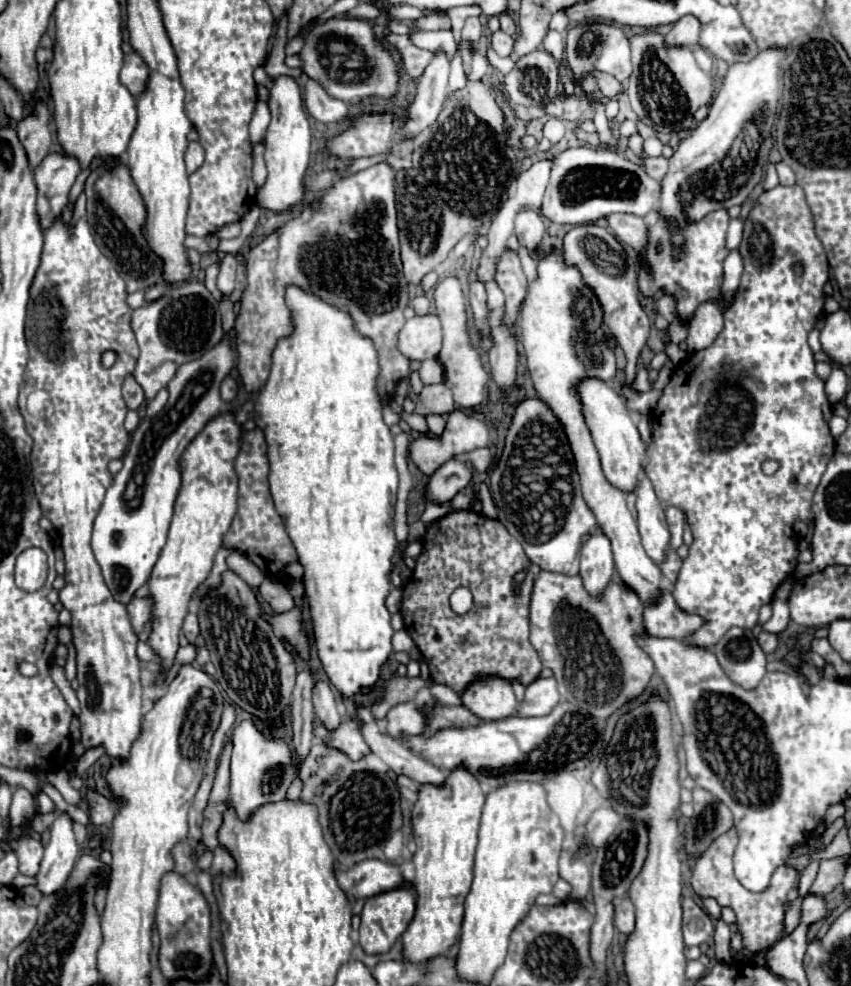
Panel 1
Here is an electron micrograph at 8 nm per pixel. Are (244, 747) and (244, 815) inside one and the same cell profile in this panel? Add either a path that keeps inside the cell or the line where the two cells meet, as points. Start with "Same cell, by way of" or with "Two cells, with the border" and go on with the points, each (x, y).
Same cell, by way of (248, 781)

